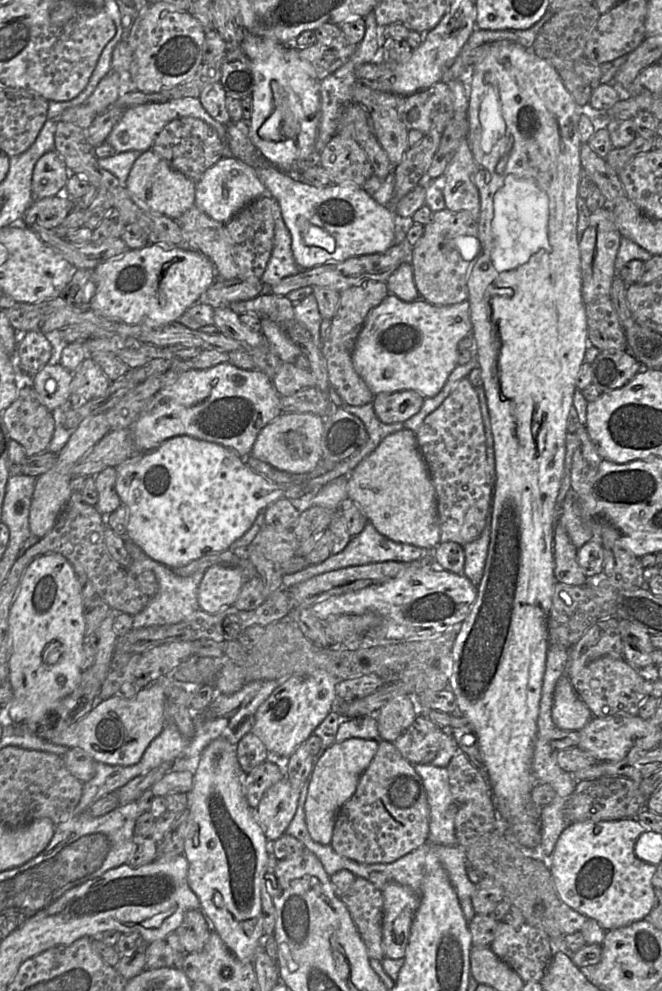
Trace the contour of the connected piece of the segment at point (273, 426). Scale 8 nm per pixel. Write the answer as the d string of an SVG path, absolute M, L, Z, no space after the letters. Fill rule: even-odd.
M283 412L259 432L251 455L281 471L308 473L321 460L323 429L324 419L318 415Z

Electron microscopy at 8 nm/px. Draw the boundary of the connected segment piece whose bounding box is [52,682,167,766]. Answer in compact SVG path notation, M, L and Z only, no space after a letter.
M150 683L132 697L122 694L98 701L94 708L74 725L52 739L52 743L68 748L79 748L95 761L120 766L138 763L149 744L164 729L165 692L158 683Z

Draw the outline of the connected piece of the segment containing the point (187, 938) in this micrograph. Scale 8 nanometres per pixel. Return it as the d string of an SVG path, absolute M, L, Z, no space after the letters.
M201 909L189 910L175 932L180 939L183 952L198 952L209 940L211 925Z

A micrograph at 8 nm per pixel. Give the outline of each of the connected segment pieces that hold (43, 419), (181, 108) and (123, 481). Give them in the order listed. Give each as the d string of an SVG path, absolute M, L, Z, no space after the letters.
M20 386L16 399L1 417L10 439L22 446L27 457L47 451L55 421L32 386Z
M194 97L176 99L168 102L150 102L126 108L120 120L109 134L106 142L111 145L117 153L131 150L142 153L151 150L157 135L169 122L182 117L194 117L206 122L215 129L218 136L226 144L226 125L214 120L203 108L199 99Z
M181 435L165 440L160 446L152 451L136 454L132 458L122 462L116 467L116 491L122 505L124 505L128 511L128 539L140 547L147 556L172 569L186 566L204 556L230 550L230 545L244 535L261 511L265 510L274 501L284 497L284 489L286 489L286 486L279 486L272 481L268 481L252 470L246 464L245 459L246 457L240 457L234 450L221 444Z

